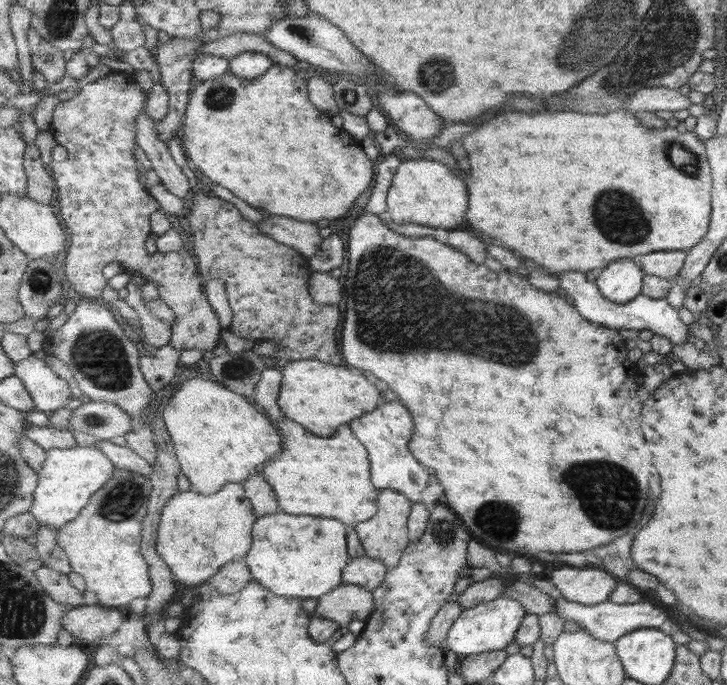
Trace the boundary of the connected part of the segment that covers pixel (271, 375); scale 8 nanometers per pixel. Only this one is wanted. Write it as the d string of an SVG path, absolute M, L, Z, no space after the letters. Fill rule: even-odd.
M273 368L263 371L261 380L257 383L254 394L257 405L268 415L273 422L285 418L285 413L279 404L283 373Z

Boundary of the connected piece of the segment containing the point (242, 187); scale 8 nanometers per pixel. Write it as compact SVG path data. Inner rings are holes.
M274 64L269 70L259 78L245 79L232 72L216 76L211 80L196 83L192 91L191 98L187 107L186 117L184 120L182 144L186 148L186 152L190 160L197 168L204 173L211 181L215 180L217 184L229 188L235 196L243 198L245 202L249 202L251 207L265 208L271 214L279 214L279 216L289 216L297 220L308 223L323 222L323 220L335 220L335 218L343 218L351 206L355 204L355 200L369 190L371 182L373 182L373 162L371 158L365 154L365 150L361 148L361 141L349 134L344 128L335 128L331 122L331 116L325 116L323 112L319 112L309 100L309 88L307 81L301 77L301 72L293 66L285 66Z

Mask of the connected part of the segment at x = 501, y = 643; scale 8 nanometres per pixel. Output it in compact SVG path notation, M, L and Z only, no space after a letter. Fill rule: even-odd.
M507 596L482 602L461 613L449 631L445 648L465 656L505 650L505 646L515 639L515 634L519 630L524 616L524 607L518 601Z

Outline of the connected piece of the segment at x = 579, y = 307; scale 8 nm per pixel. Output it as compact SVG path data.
M567 271L552 275L557 277L559 281L558 287L564 290L565 294L571 296L572 305L585 320L617 331L621 329L638 331L649 329L649 332L666 338L673 345L686 342L687 325L681 322L679 317L677 317L677 311L671 308L665 299L652 299L639 294L625 304L619 304L603 298L599 294L595 283L585 279L585 273Z

